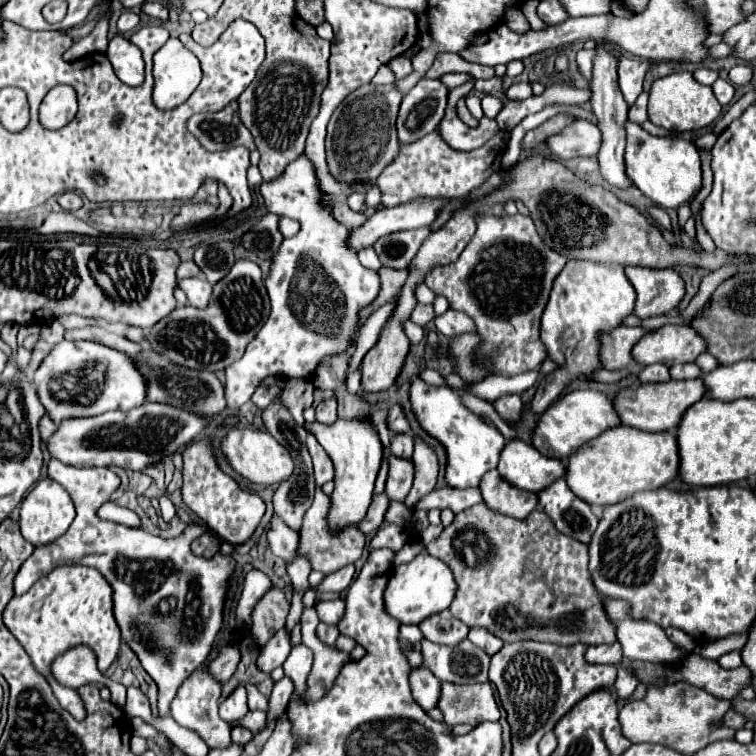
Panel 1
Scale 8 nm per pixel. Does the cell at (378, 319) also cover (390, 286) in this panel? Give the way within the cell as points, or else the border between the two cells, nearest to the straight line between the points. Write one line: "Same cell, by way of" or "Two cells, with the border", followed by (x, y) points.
Two cells, with the border (360, 325), (364, 324), (375, 310), (378, 310), (387, 302), (390, 302), (396, 295), (398, 295)

